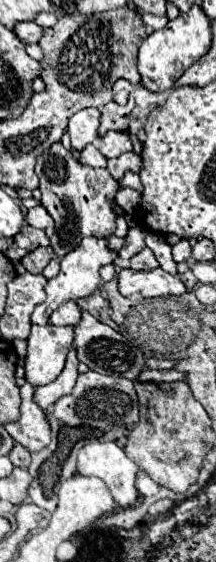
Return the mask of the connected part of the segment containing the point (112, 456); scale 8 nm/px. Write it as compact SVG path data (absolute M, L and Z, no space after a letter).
M88 443L78 453L78 473L88 477L100 477L110 489L114 501L124 509L136 503L136 475L138 467L130 461L122 447L116 443Z

